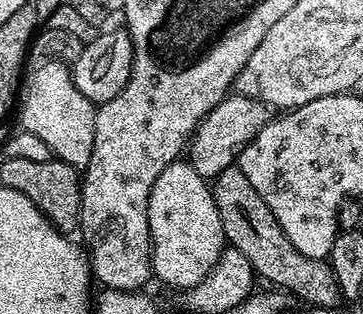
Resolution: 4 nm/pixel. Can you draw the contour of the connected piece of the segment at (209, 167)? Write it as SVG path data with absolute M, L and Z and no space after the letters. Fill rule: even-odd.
M229 94L198 124L186 147L186 159L203 179L212 181L239 160L242 149L261 131L270 118L270 108L259 99Z

